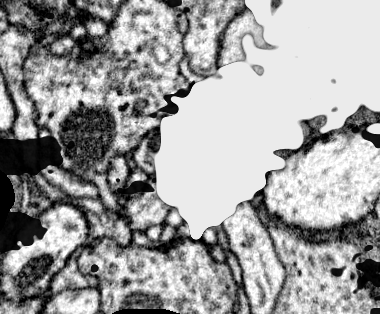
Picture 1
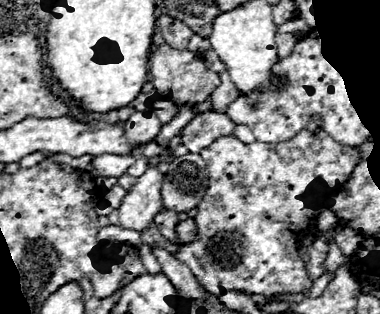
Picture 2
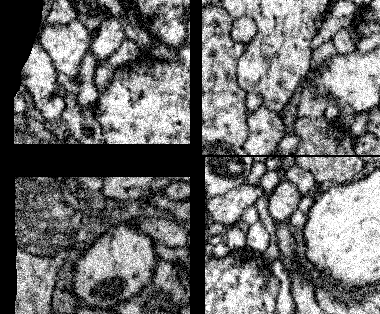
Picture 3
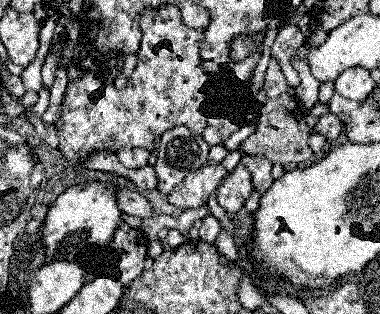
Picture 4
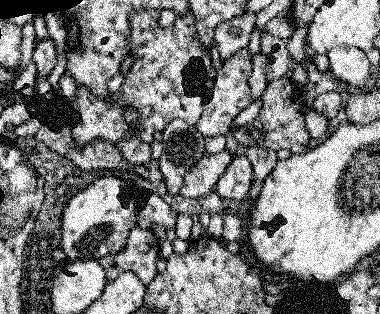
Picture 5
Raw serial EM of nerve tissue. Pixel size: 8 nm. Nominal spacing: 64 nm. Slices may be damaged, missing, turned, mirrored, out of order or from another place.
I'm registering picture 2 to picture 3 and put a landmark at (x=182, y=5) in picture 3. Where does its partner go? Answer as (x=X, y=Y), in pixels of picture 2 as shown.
(x=345, y=188)

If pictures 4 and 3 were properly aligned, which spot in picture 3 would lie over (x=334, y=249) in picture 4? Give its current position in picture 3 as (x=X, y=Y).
(x=373, y=265)

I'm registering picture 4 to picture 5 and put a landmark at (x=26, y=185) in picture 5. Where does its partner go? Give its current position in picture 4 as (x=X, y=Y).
(x=22, y=173)

